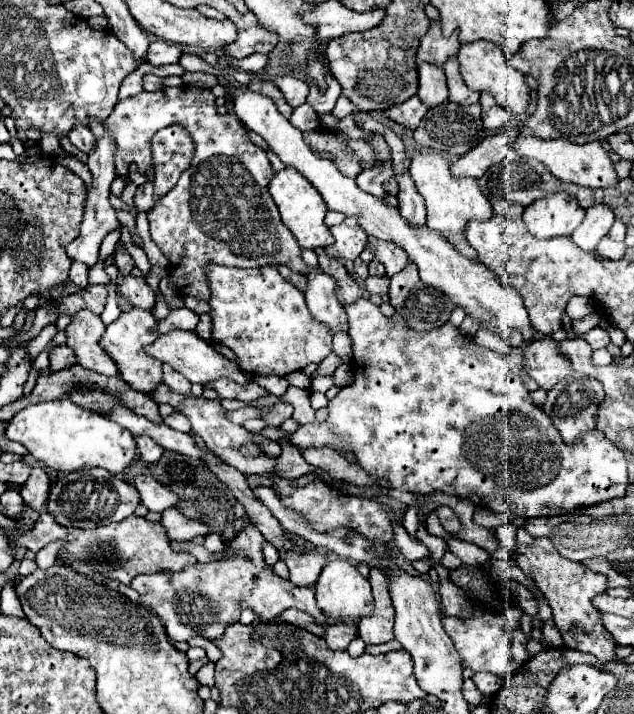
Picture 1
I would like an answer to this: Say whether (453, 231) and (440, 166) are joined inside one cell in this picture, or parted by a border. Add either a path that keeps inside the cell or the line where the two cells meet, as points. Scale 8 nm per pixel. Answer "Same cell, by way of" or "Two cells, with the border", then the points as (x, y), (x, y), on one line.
Same cell, by way of (454, 198)

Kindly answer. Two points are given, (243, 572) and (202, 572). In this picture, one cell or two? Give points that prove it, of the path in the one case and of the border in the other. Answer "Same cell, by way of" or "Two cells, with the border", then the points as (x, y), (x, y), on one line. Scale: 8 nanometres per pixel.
Same cell, by way of (211, 567)

